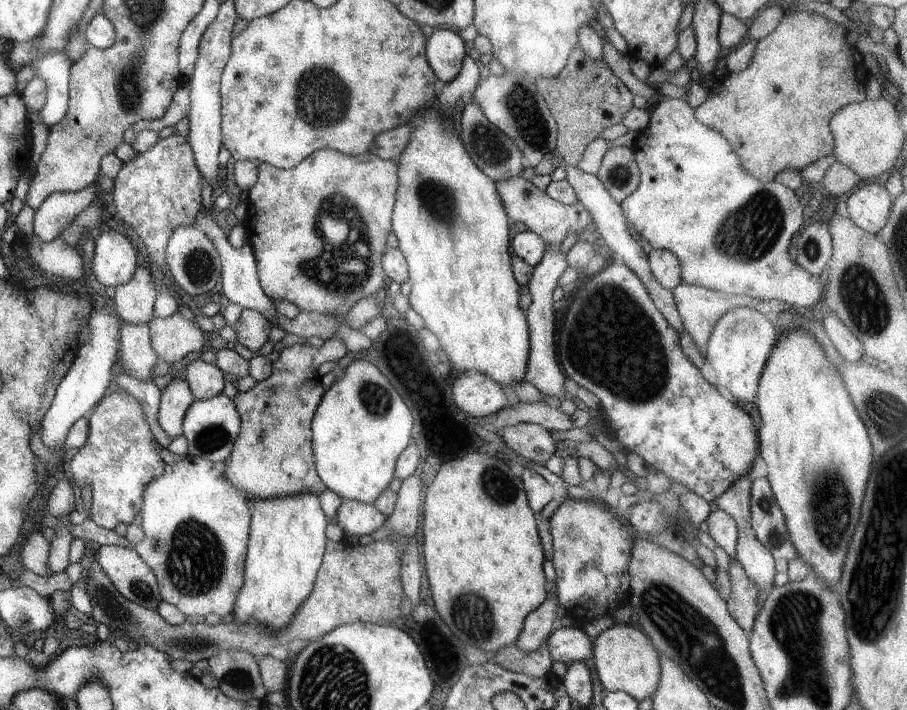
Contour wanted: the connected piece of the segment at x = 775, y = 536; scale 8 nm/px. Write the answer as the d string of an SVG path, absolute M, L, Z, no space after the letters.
M767 477L751 482L751 525L758 540L776 558L796 559L799 552L790 538L786 519Z

